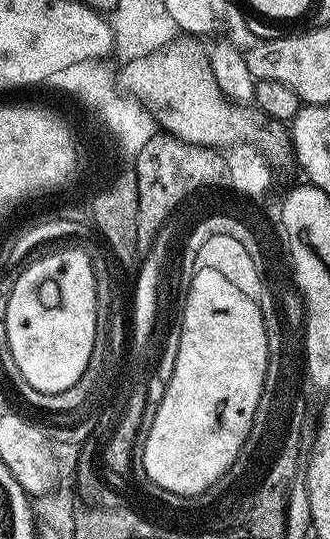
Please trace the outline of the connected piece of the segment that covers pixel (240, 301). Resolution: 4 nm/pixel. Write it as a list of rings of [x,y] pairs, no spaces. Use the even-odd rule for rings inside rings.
[[[199,267],[196,268],[192,277],[192,285],[189,287],[188,295],[183,307],[183,330],[180,332],[180,347],[176,355],[176,363],[172,377],[167,380],[167,389],[164,391],[164,398],[161,399],[160,406],[157,407],[152,426],[149,427],[148,439],[145,442],[145,469],[149,479],[157,483],[157,487],[165,491],[176,493],[177,496],[197,496],[205,492],[213,483],[229,471],[229,467],[239,457],[241,447],[249,435],[249,431],[254,425],[254,415],[257,411],[258,400],[261,399],[263,384],[266,381],[267,367],[267,341],[265,323],[262,313],[255,313],[257,303],[249,299],[240,288],[235,287],[232,282],[223,276],[219,267]]]

